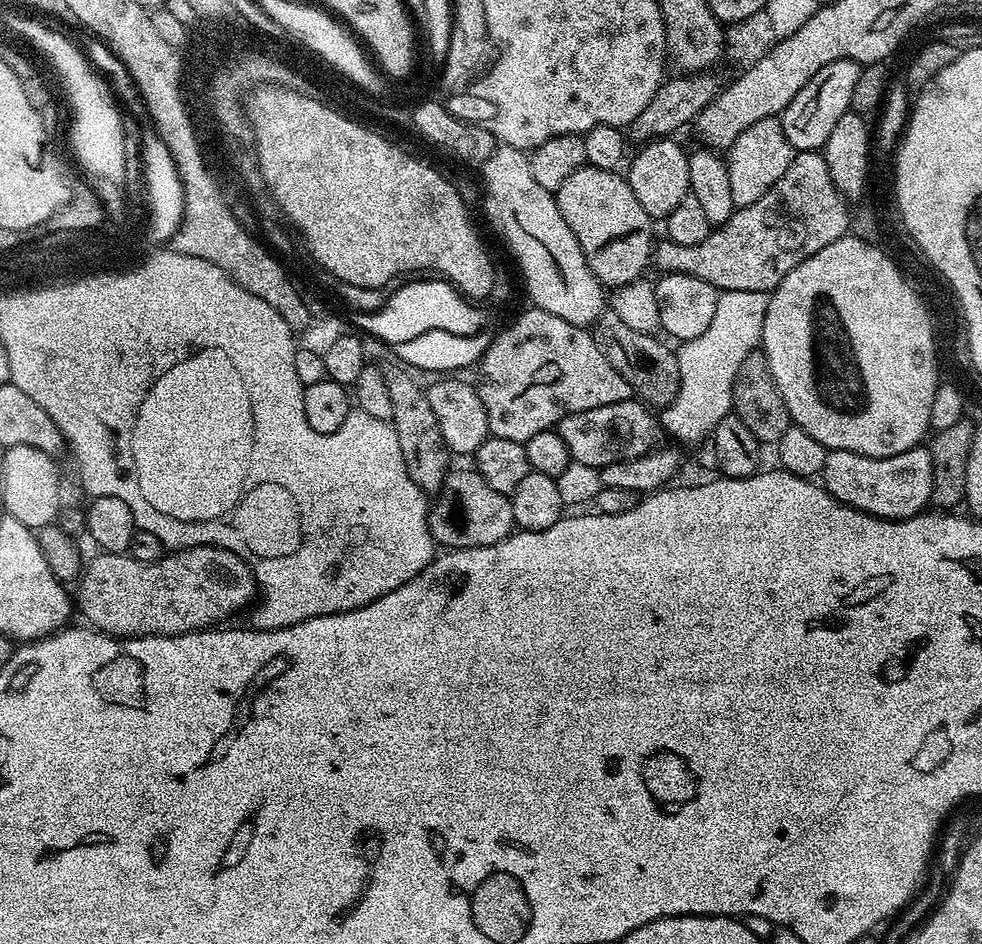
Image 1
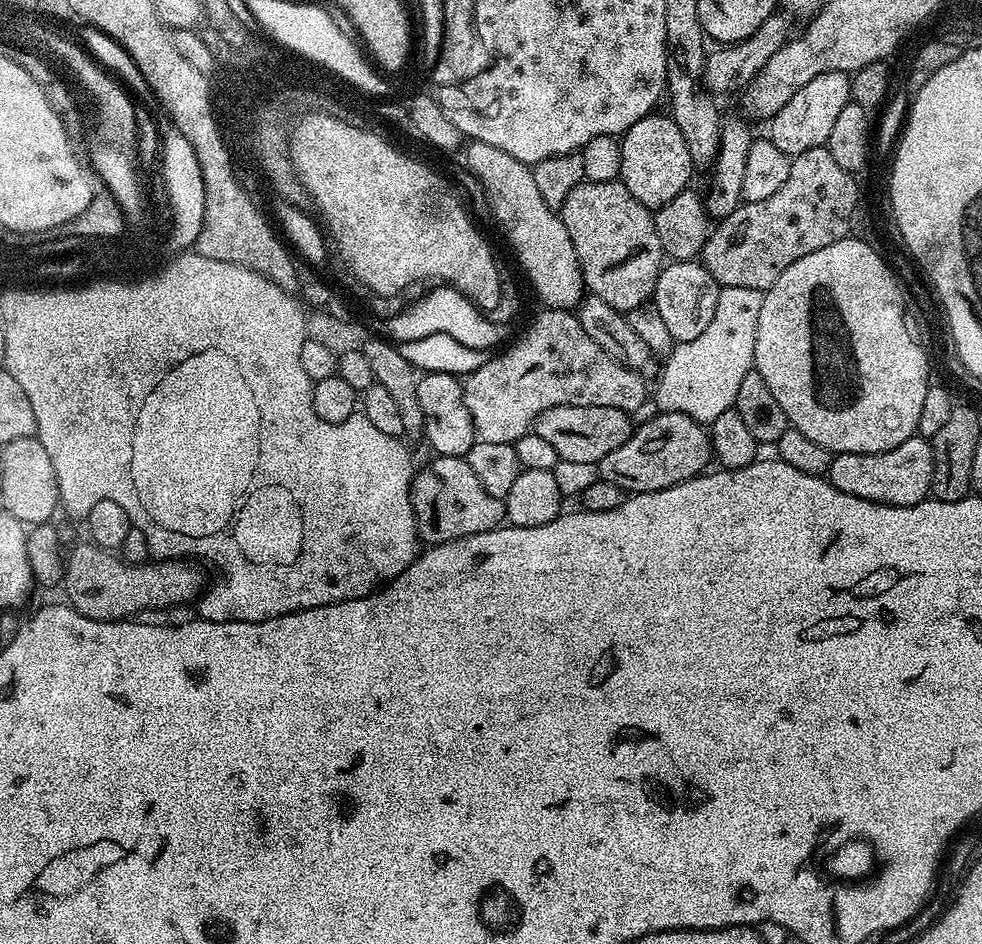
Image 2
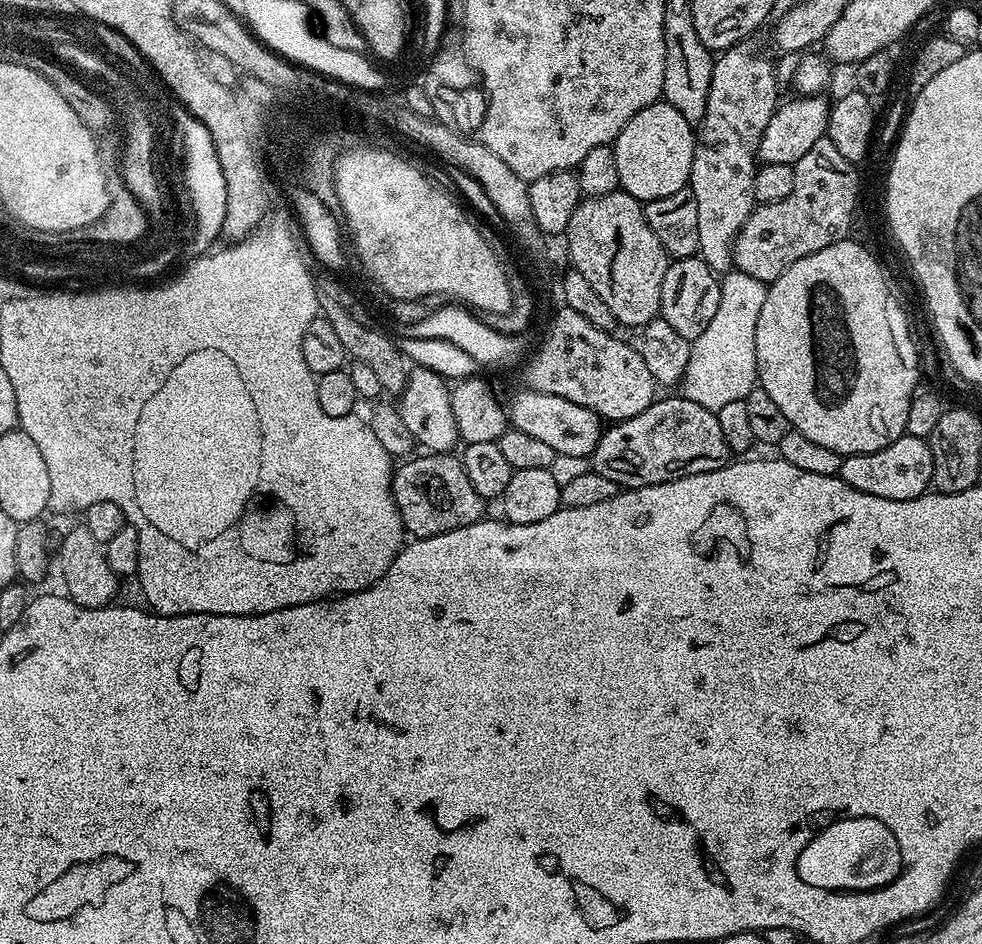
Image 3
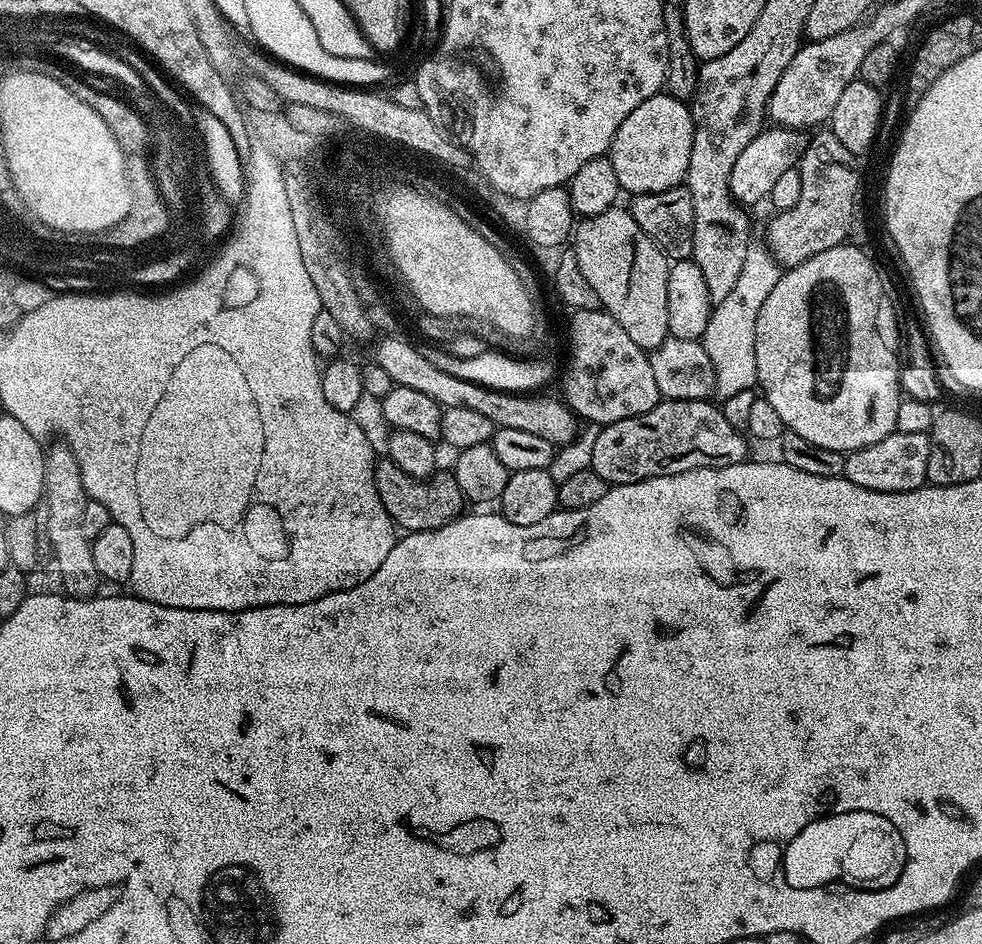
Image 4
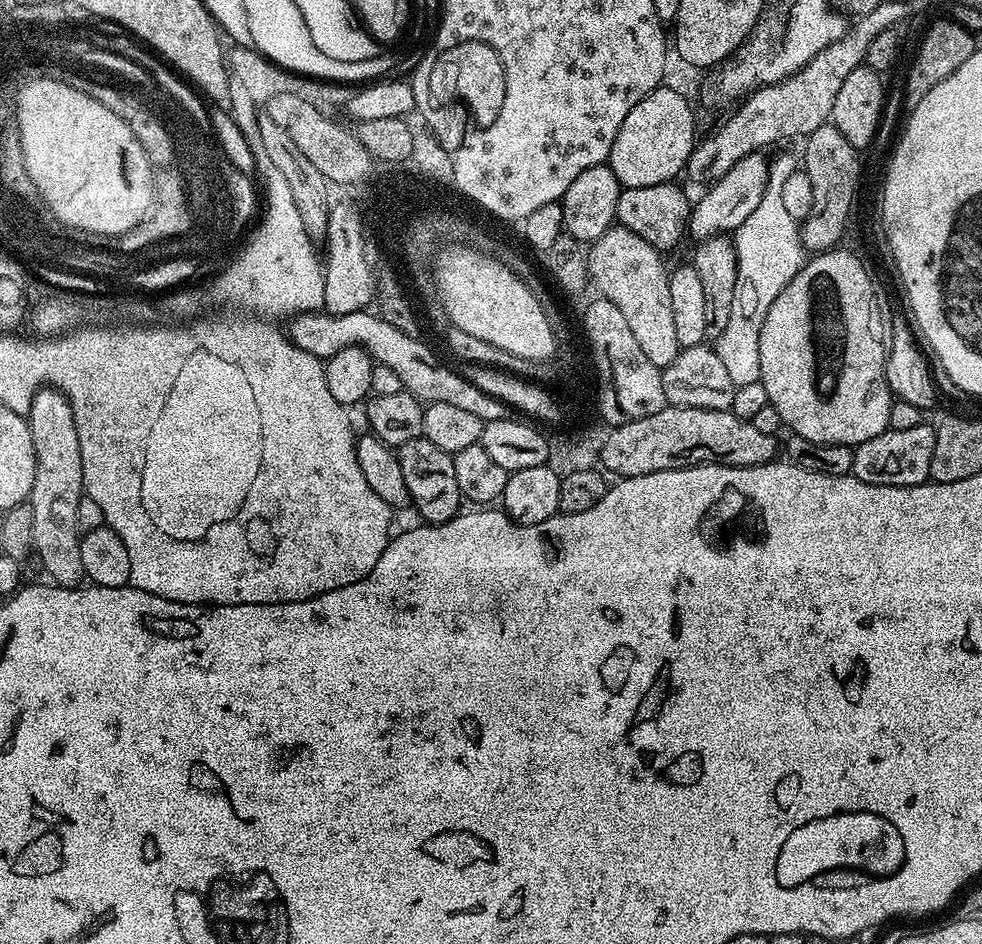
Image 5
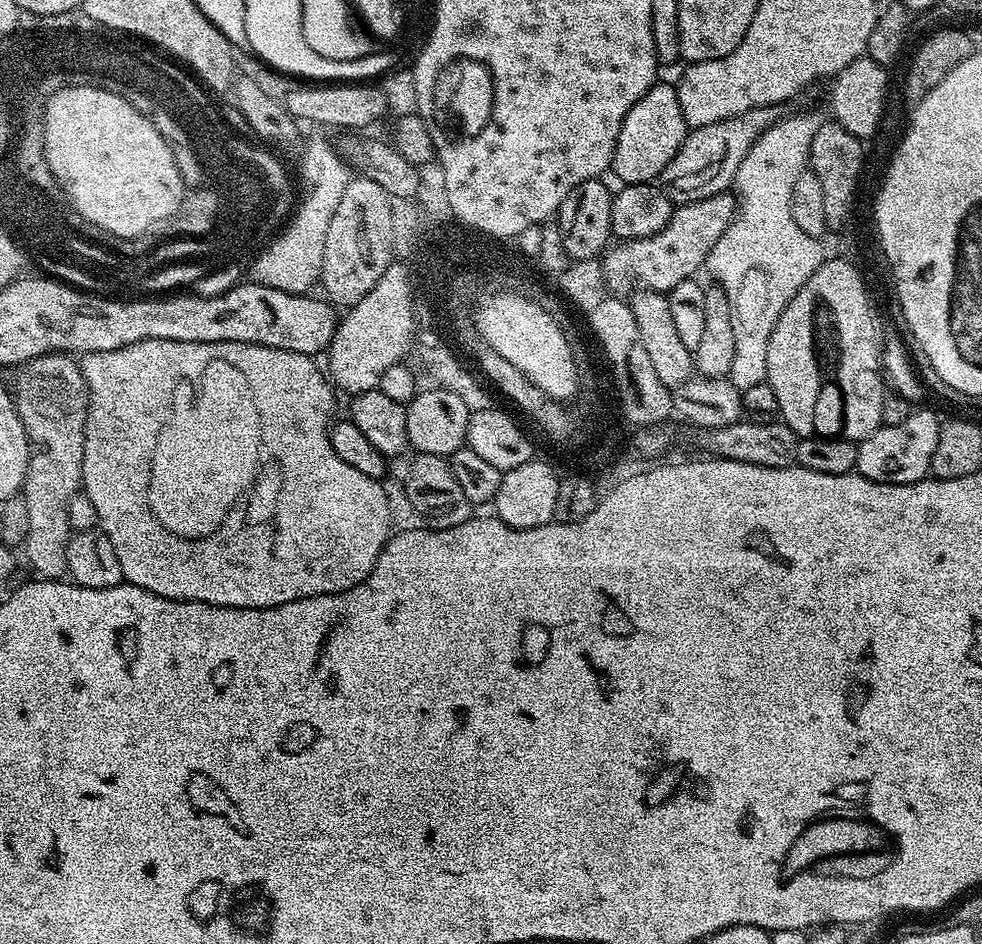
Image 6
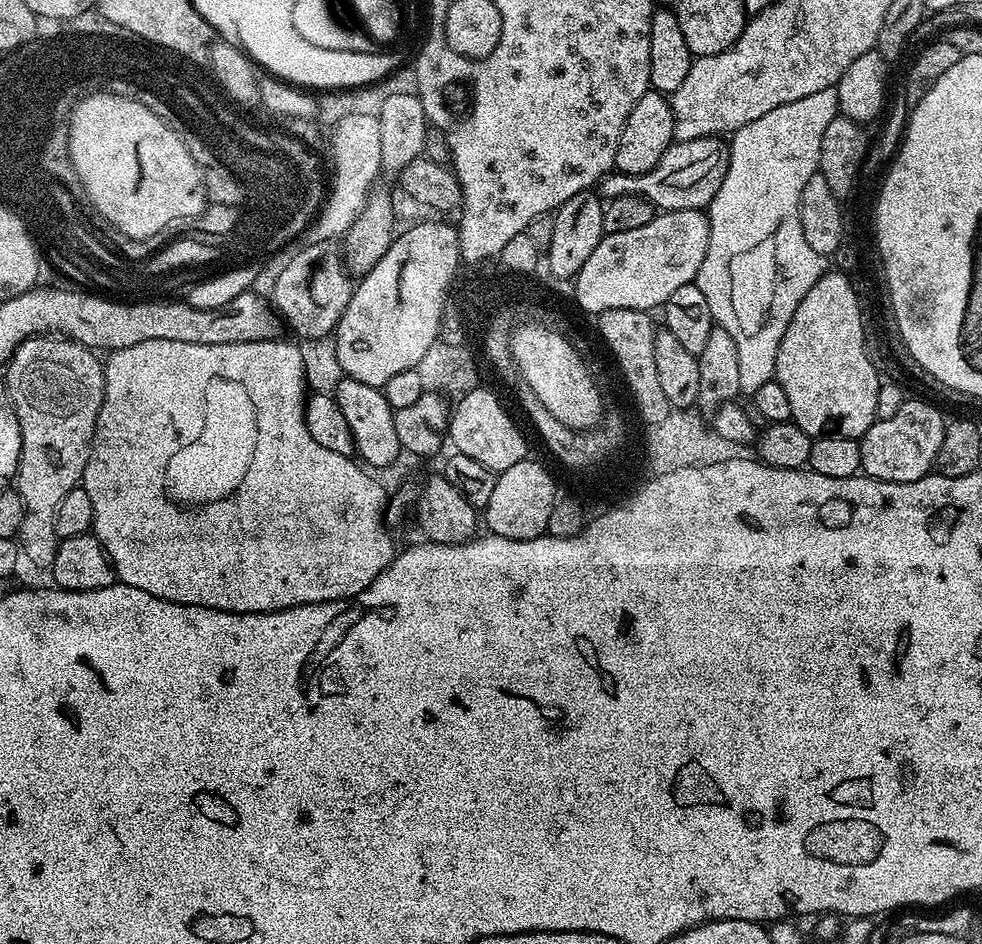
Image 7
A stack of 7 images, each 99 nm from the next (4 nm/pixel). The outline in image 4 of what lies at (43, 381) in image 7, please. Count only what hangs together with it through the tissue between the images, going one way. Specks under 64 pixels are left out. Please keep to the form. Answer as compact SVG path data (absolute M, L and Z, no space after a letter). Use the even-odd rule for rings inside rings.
M67 446L48 448L44 458L44 486L46 505L48 504L48 528L46 524L46 544L52 547L56 568L60 571L63 591L69 596L88 598L101 587L98 570L94 570L92 542L82 534L82 510L89 500L82 482L82 470L78 470L78 458Z

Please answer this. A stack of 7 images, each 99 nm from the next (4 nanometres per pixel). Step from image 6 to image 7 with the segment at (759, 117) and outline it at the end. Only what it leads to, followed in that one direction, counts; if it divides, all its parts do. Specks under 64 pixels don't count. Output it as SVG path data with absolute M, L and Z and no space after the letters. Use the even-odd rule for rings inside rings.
M719 136L676 140L666 154L662 154L658 166L646 174L635 176L613 170L603 176L598 185L599 195L605 201L619 196L642 196L660 212L707 209L708 203L718 194L718 186L722 186L722 178L726 178L728 149L729 145Z

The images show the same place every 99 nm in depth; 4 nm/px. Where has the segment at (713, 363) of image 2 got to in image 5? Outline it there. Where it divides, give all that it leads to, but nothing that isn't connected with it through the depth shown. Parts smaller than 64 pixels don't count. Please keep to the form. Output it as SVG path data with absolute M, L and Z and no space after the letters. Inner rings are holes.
M780 156L773 159L768 165L768 185L766 194L762 194L762 202L758 202L758 210L742 222L742 226L734 233L734 243L736 245L736 257L738 258L738 282L734 286L734 307L730 310L730 322L726 325L726 330L714 342L714 349L718 358L726 366L726 371L730 373L730 382L735 384L749 384L760 379L760 363L758 362L758 338L762 334L762 322L766 322L766 314L770 306L774 306L774 298L786 290L786 286L796 277L800 269L806 263L806 249L800 243L800 233L798 222L790 218L790 213L782 206L782 186L786 183L786 178L798 170L798 160L792 156Z

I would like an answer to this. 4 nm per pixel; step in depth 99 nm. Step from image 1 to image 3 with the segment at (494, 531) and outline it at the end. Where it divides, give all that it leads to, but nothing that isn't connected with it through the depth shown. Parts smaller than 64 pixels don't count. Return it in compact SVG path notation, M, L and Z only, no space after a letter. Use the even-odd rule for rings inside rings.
M446 452L420 455L405 459L401 463L404 465L401 468L399 465L392 474L394 502L409 537L446 534L485 519L486 501L474 490L470 478L466 478L464 461L459 455Z

